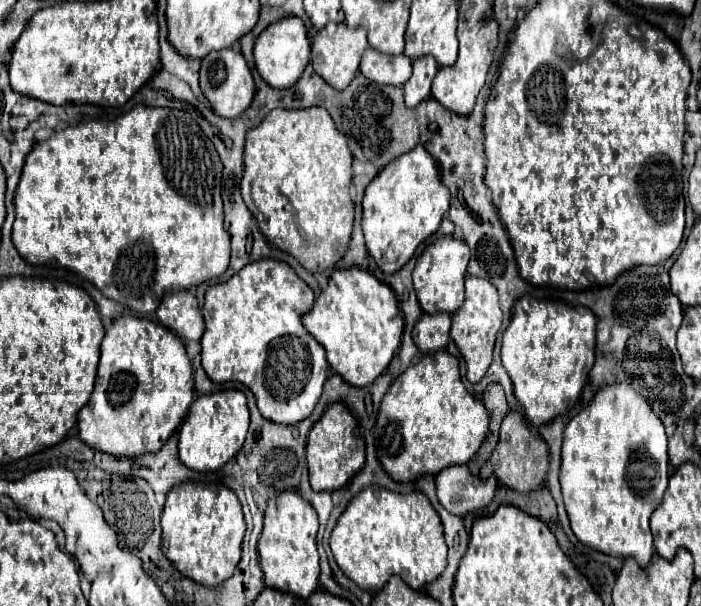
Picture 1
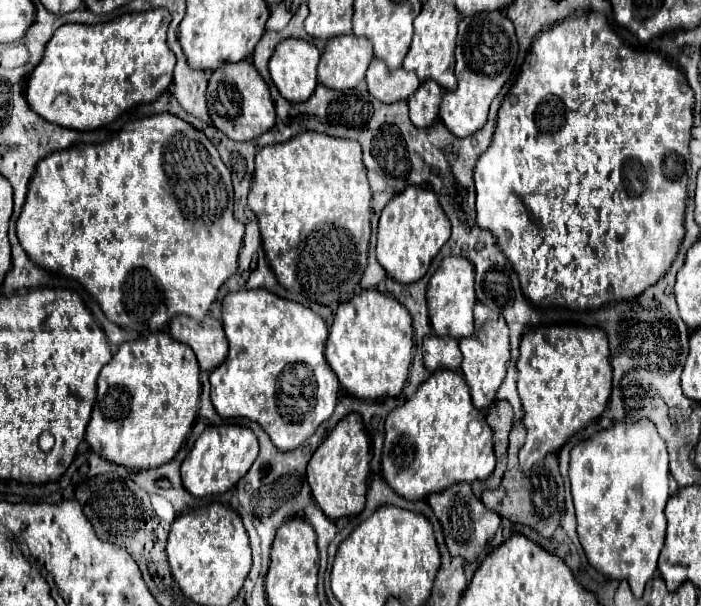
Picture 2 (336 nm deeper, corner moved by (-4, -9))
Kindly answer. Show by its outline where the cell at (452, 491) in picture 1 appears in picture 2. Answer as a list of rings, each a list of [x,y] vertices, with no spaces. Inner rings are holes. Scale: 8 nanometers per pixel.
[[[466,482],[454,484],[454,486],[450,486],[448,490],[442,490],[442,492],[430,494],[428,504],[442,524],[444,538],[446,538],[446,544],[448,544],[452,556],[460,556],[466,562],[474,562],[478,558],[478,554],[482,552],[486,542],[496,534],[496,530],[500,526],[500,516],[494,510],[488,510],[480,502],[480,498],[476,498],[472,494],[470,484],[466,484]]]

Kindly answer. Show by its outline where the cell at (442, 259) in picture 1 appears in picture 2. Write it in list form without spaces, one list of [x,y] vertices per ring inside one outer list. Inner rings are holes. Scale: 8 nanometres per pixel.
[[[446,256],[428,282],[426,300],[428,300],[430,322],[432,322],[432,328],[438,336],[452,336],[452,338],[470,336],[474,332],[472,308],[476,304],[472,262],[462,258],[462,256]]]

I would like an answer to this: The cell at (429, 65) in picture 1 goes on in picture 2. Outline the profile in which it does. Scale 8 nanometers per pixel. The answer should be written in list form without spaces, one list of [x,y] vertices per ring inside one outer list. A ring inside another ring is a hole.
[[[426,80],[420,88],[408,98],[410,106],[410,120],[414,126],[430,126],[438,118],[438,104],[442,98],[442,86],[434,80]]]

